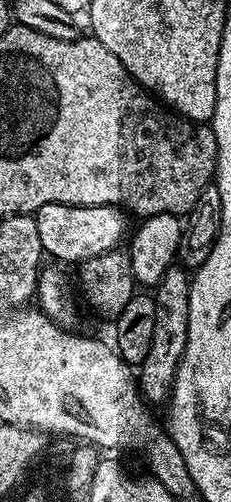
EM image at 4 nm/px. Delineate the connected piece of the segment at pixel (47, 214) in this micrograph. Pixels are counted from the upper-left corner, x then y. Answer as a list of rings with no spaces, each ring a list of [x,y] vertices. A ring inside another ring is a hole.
[[[47,204],[36,212],[36,220],[39,228],[39,237],[42,240],[42,251],[61,262],[75,262],[82,264],[91,258],[116,251],[122,244],[121,237],[126,237],[125,218],[118,207],[115,206],[68,206],[67,204]]]

